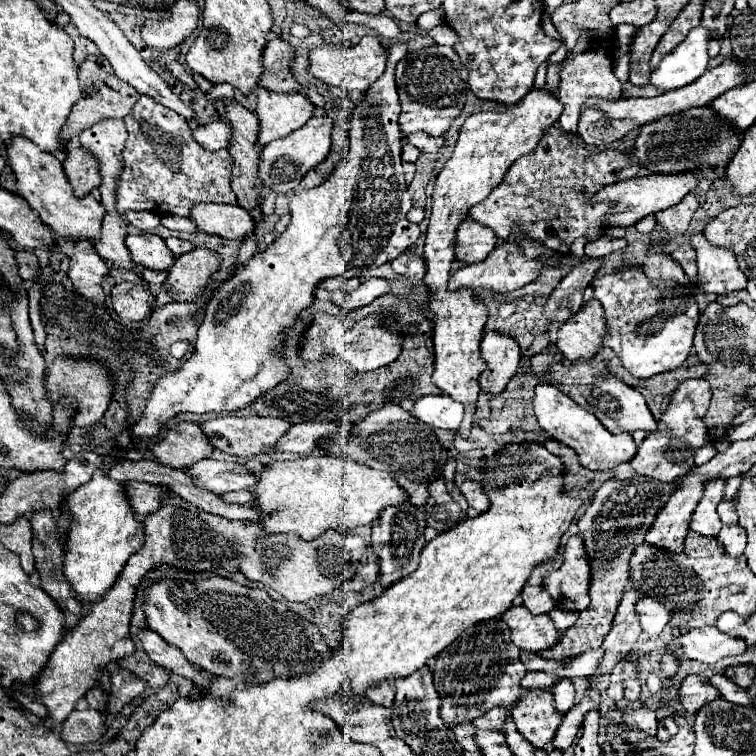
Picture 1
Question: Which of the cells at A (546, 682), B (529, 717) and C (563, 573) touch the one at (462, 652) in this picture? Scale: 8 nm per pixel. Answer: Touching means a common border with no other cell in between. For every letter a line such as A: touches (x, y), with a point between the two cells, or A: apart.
A: touches (520, 682)
B: touches (518, 700)
C: apart

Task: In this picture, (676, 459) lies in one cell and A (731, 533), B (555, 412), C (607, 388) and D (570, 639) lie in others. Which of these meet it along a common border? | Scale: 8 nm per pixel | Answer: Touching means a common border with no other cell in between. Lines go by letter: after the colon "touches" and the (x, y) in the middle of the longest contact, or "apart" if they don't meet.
A: apart
B: touches (635, 453)
C: touches (656, 429)
D: touches (657, 479)

